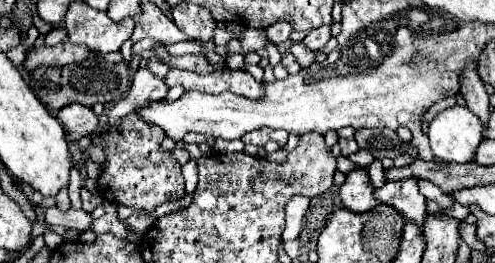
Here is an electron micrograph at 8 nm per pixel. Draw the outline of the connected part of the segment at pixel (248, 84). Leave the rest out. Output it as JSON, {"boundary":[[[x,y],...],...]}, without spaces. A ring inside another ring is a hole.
{"boundary":[[[169,70],[163,78],[169,88],[183,86],[185,92],[197,90],[207,94],[233,92],[251,100],[263,98],[263,84],[245,70],[213,70],[211,74],[197,74],[189,70]]]}

